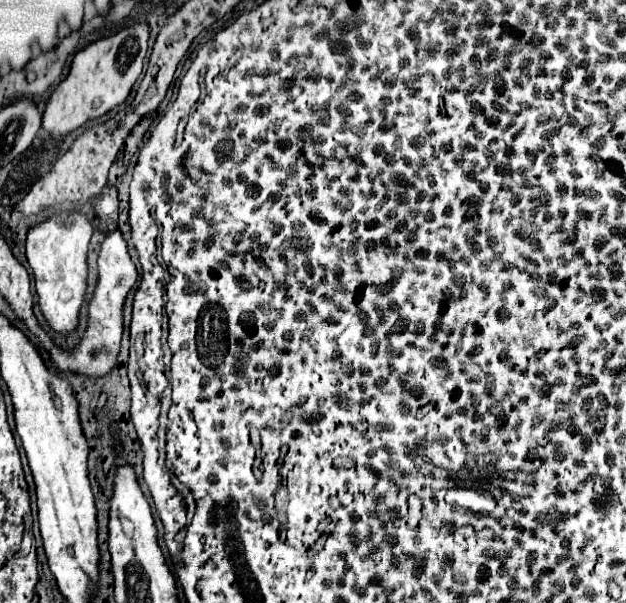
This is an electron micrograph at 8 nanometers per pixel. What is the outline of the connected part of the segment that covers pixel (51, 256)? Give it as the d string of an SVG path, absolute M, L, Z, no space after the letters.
M79 213L55 215L49 221L35 225L27 235L27 261L35 275L39 307L47 325L59 335L71 335L79 325L79 311L87 291L87 251L91 241L91 223Z

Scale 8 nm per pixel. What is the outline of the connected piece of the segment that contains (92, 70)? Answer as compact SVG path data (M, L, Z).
M135 23L113 37L99 39L79 51L71 63L71 71L65 81L57 85L51 93L43 111L43 129L49 135L69 135L71 131L83 127L87 121L99 119L111 109L125 103L137 77L143 69L143 59L147 53L149 27Z

